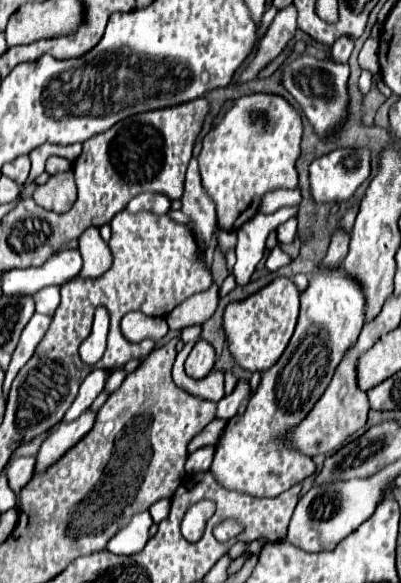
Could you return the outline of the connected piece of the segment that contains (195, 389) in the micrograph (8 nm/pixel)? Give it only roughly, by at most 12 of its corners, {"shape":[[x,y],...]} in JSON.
{"shape":[[194,343],[176,355],[174,383],[190,395],[218,403],[224,397],[224,375],[190,379],[184,371]]}

